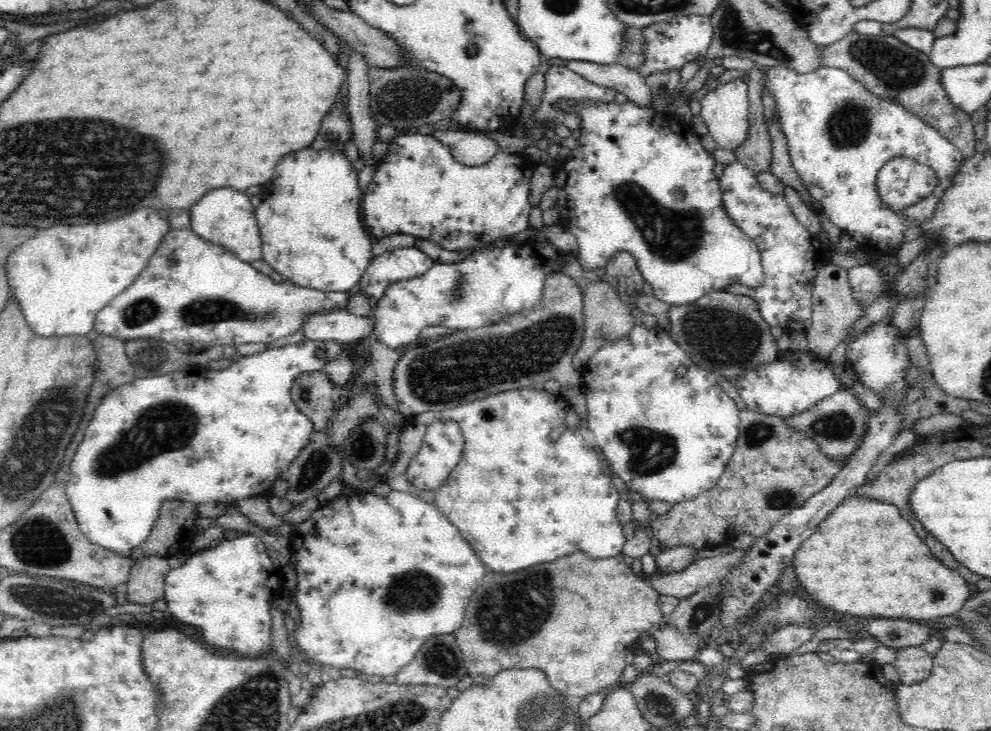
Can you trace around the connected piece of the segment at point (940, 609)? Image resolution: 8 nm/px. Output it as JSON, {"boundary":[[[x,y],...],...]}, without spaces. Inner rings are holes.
{"boundary":[[[850,495],[817,526],[796,551],[792,564],[804,592],[824,608],[852,616],[876,616],[876,619],[932,621],[957,614],[975,591],[956,570],[950,570],[934,558],[894,504]]]}

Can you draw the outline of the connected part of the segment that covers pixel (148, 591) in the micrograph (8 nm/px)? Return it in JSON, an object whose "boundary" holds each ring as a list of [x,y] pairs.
{"boundary":[[[148,555],[133,562],[126,580],[127,600],[136,604],[152,604],[165,596],[165,578],[170,570],[168,559]]]}

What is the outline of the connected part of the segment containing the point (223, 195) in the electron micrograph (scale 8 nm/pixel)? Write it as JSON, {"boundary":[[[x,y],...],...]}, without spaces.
{"boundary":[[[216,188],[208,192],[198,204],[190,208],[191,230],[202,239],[222,245],[239,260],[252,263],[263,259],[262,241],[258,222],[252,214],[250,198],[234,188]]]}

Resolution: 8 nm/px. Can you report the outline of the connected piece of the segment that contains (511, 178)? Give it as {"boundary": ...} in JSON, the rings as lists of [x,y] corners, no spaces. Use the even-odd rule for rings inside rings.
{"boundary":[[[398,133],[390,140],[373,179],[363,192],[363,222],[373,240],[390,234],[411,234],[416,239],[434,240],[448,251],[488,248],[497,238],[510,237],[529,228],[530,184],[535,165],[523,154],[498,154],[480,166],[466,166],[453,159],[450,147],[432,135]]]}

